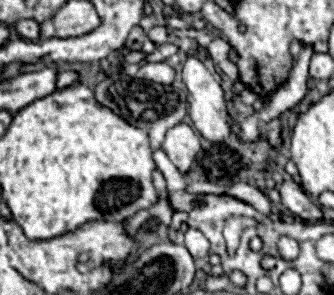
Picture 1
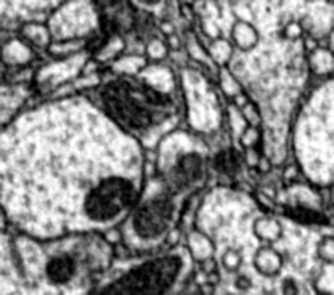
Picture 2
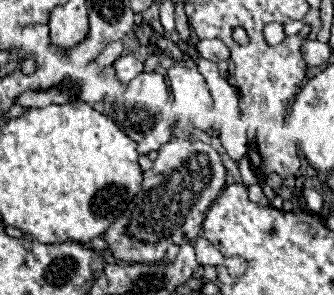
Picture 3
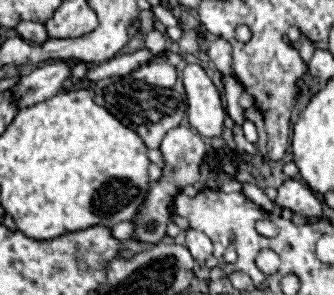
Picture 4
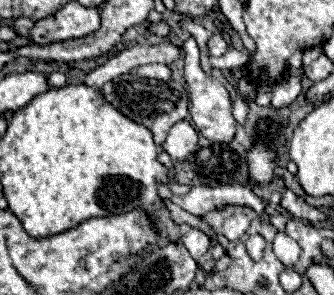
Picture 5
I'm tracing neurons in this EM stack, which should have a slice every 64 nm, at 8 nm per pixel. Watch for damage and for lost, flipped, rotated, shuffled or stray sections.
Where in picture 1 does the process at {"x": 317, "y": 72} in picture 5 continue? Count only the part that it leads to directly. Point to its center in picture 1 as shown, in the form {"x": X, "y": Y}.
{"x": 322, "y": 67}

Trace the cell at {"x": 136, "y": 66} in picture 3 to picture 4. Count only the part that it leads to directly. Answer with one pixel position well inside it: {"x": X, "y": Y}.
{"x": 122, "y": 65}

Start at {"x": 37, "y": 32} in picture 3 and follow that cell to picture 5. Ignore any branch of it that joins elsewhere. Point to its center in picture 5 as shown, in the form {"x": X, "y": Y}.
{"x": 23, "y": 26}

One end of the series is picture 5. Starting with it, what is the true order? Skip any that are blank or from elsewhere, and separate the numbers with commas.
5, 1, 4, 2, 3

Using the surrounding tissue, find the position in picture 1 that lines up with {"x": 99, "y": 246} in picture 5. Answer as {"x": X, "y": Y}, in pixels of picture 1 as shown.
{"x": 99, "y": 246}

